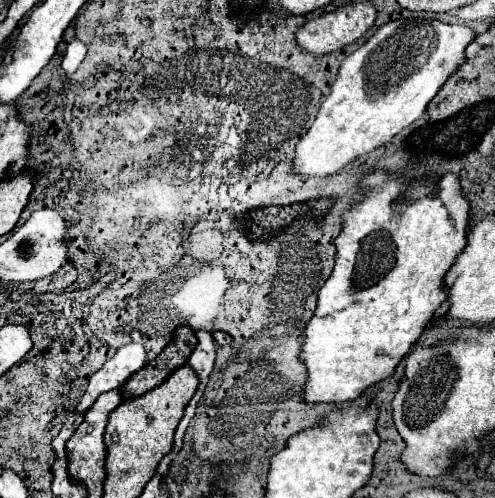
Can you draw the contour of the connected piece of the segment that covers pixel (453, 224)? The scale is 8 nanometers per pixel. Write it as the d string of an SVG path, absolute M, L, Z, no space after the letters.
M378 170L364 176L362 186L372 186L372 192L342 216L344 228L336 238L336 264L318 292L314 316L308 320L304 330L306 340L300 348L300 360L308 372L304 402L310 404L340 404L356 400L366 392L366 388L394 374L398 362L410 352L434 314L444 306L444 272L450 270L466 246L470 206L468 200L462 198L460 180L454 174L400 184L388 172Z

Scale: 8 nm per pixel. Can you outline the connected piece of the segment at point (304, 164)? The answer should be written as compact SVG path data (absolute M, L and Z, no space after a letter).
M394 20L380 26L374 36L352 52L340 66L332 94L322 102L318 116L306 136L296 144L290 174L294 176L334 176L360 156L384 146L400 130L424 116L428 102L438 94L442 84L464 62L464 50L474 40L474 32L464 24L444 24L440 20Z

